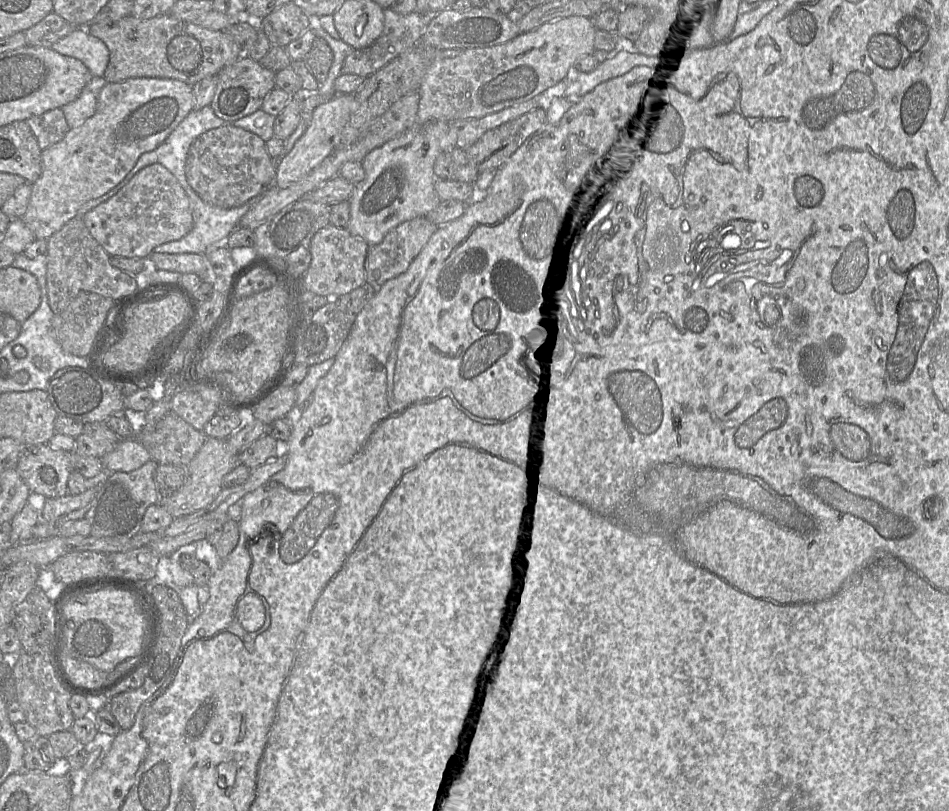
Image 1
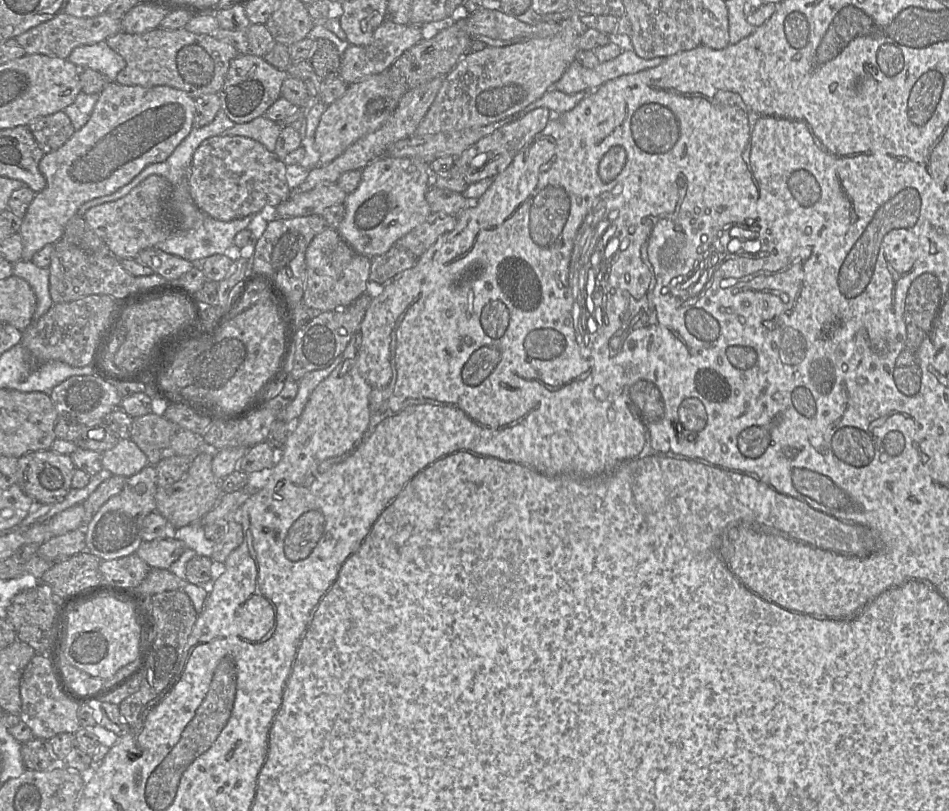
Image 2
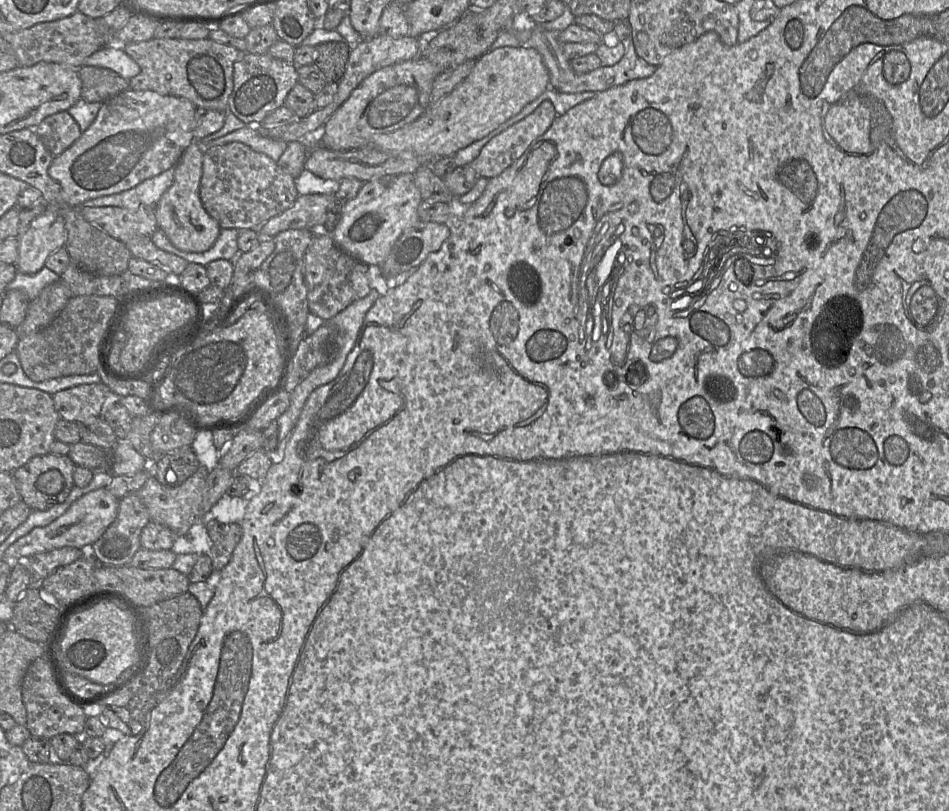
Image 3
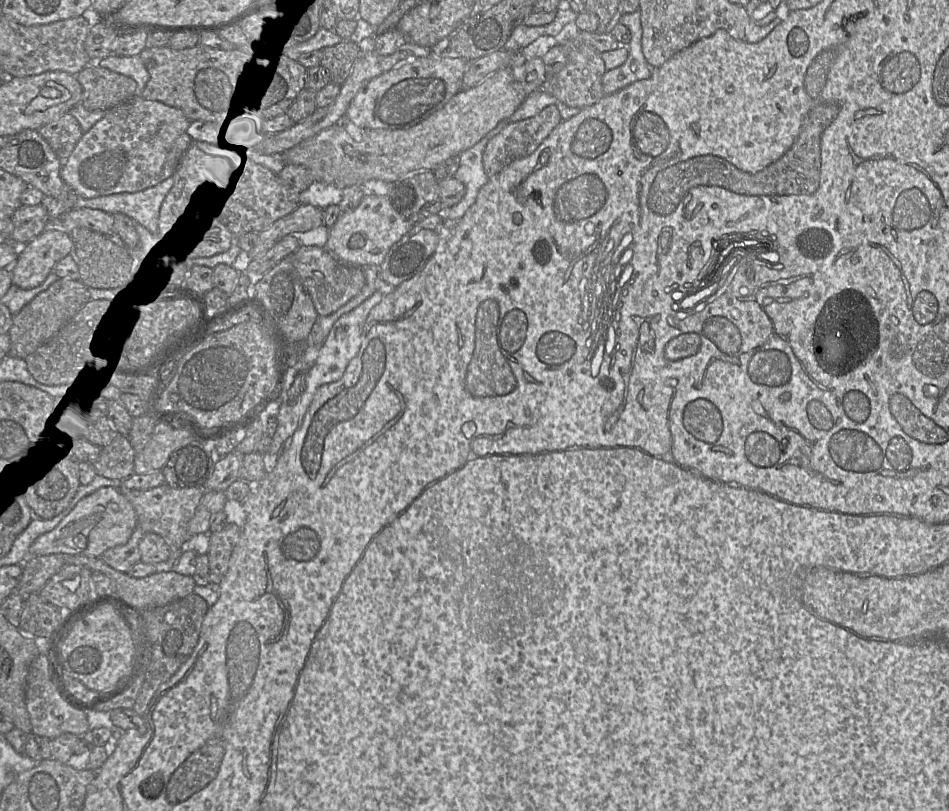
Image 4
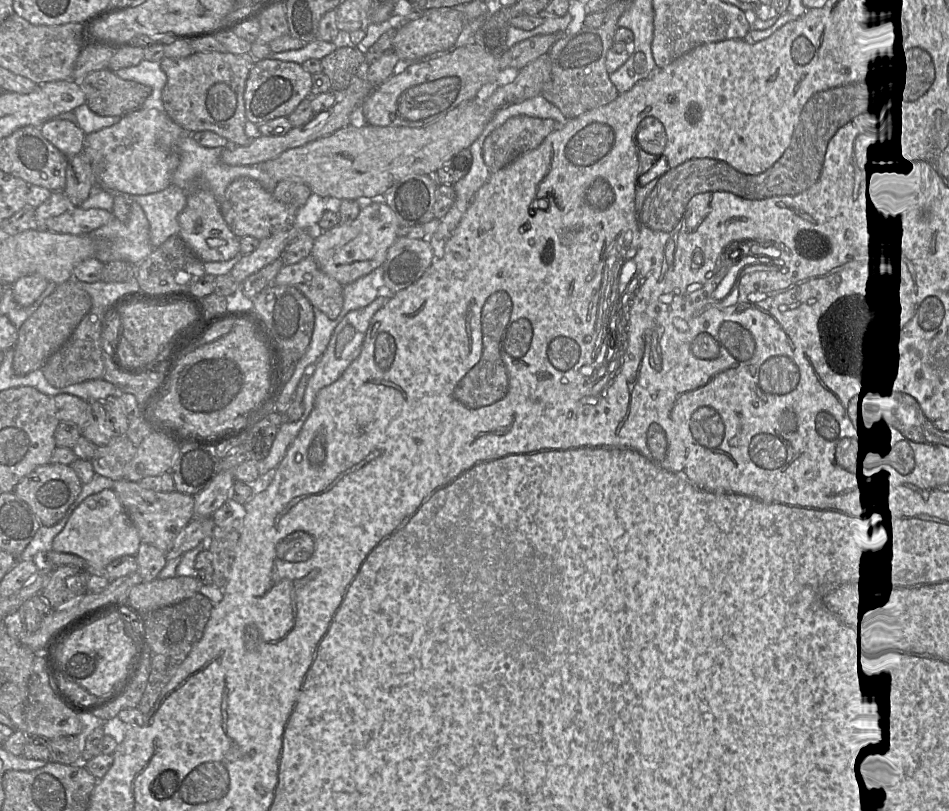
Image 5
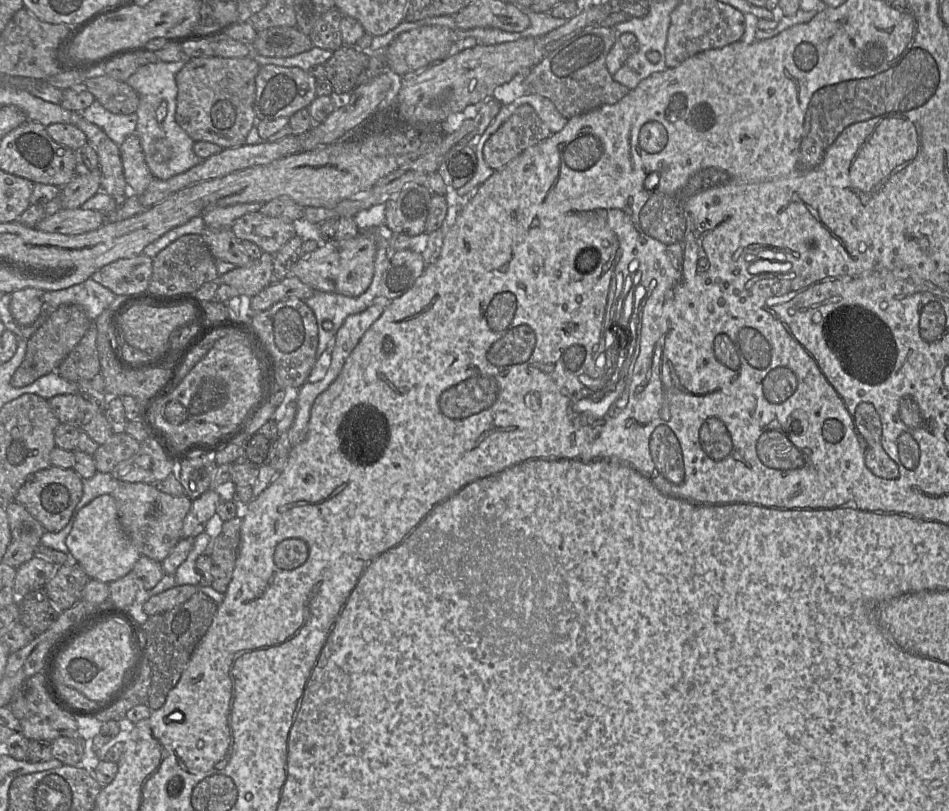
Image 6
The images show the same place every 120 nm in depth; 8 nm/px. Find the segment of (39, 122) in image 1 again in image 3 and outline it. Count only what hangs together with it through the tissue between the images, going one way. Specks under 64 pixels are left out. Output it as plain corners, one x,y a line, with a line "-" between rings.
67,111
46,117
34,131
54,157
69,148
82,133
78,123

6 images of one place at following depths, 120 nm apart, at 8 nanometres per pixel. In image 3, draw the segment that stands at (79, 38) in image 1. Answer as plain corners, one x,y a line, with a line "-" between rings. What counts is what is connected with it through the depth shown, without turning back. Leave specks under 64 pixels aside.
116,42
98,49
84,60
83,65
111,69
126,80
140,72
139,65

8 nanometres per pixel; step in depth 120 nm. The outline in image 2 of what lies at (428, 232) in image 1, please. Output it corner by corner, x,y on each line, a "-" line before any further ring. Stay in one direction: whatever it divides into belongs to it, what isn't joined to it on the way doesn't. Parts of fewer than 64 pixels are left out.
394,245
385,254
370,258
368,292
372,294
372,299
378,296
376,287
385,285
398,274
412,268
419,259
411,251
398,249

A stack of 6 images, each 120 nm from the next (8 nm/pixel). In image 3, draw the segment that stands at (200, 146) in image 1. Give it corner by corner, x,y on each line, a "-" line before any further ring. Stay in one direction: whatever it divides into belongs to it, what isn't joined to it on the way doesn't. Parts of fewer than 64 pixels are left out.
241,142
204,149
199,195
203,207
220,228
252,229
258,235
259,228
292,207
299,196
290,174
267,155

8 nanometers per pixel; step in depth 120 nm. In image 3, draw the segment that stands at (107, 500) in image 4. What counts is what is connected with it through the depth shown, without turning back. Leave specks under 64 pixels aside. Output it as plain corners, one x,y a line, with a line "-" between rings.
106,488
93,490
74,501
60,517
47,526
36,527
11,544
4,552
2,560
24,561
33,554
63,547
89,549
115,520
118,506
119,499

